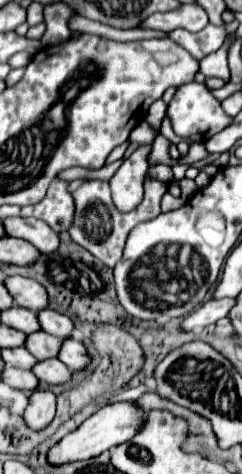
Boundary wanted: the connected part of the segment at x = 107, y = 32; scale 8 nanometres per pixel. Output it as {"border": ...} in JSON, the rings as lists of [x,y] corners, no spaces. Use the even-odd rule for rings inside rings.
{"border":[[[72,16],[70,24],[70,32],[88,32],[88,34],[96,34],[102,38],[110,38],[110,40],[120,40],[120,42],[130,42],[130,40],[140,40],[140,38],[164,38],[166,32],[160,30],[148,30],[148,28],[132,28],[132,30],[118,30],[112,26],[104,26],[100,22],[88,20],[84,16]]]}

